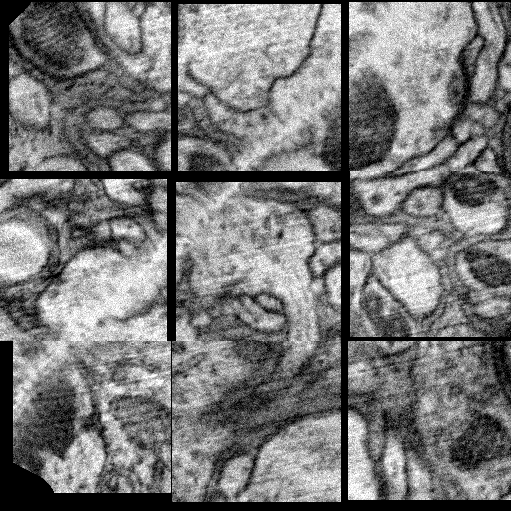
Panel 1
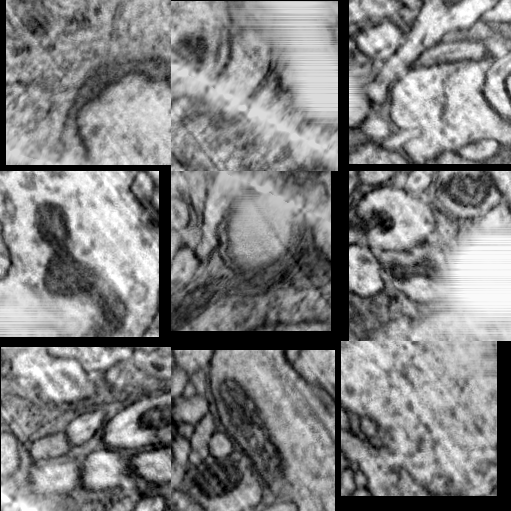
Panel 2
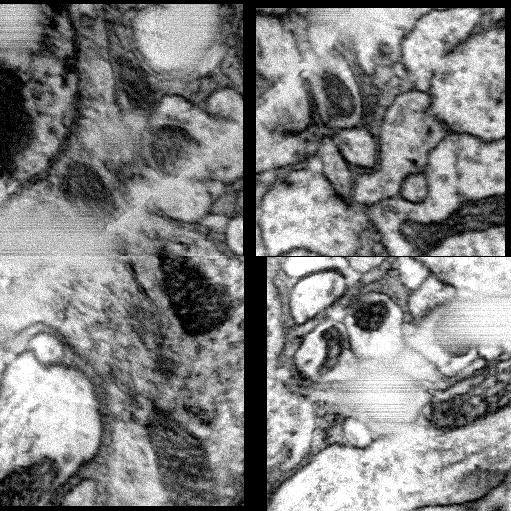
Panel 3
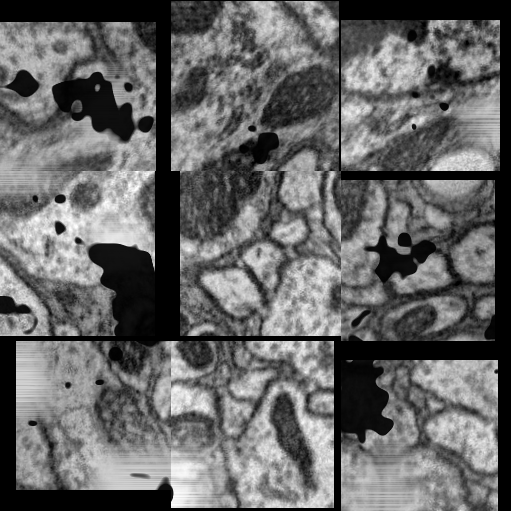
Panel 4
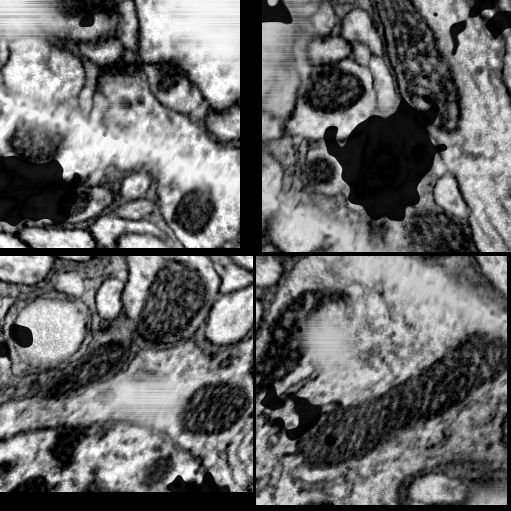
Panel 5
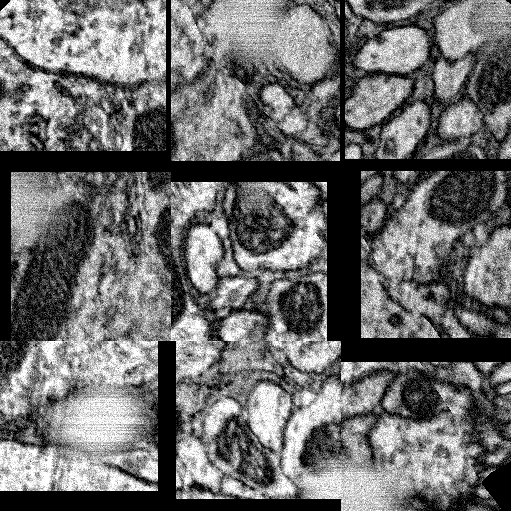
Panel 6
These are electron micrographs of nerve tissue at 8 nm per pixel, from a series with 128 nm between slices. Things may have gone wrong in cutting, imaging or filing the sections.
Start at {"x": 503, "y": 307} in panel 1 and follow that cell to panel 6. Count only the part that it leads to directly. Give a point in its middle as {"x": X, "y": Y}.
{"x": 137, "y": 463}

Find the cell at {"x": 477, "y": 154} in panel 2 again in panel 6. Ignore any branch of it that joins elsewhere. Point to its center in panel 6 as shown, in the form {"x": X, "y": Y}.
{"x": 227, "y": 267}

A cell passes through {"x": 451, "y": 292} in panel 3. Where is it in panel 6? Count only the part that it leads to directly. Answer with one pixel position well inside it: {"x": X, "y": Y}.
{"x": 353, "y": 432}

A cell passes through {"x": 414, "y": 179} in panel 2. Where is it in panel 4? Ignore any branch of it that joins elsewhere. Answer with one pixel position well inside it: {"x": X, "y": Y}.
{"x": 163, "y": 391}

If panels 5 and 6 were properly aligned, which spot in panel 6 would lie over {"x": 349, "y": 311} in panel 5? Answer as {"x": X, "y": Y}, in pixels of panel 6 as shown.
{"x": 154, "y": 332}

